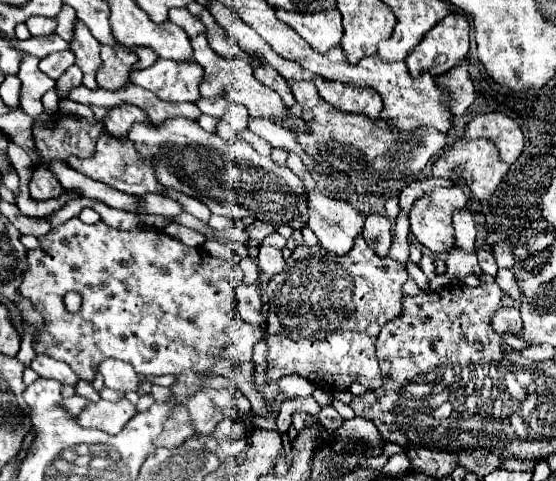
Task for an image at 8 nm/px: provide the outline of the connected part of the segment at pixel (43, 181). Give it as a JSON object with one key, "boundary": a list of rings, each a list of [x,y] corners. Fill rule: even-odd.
{"boundary":[[[46,165],[36,167],[32,181],[30,181],[30,197],[36,201],[48,201],[48,199],[56,199],[60,195],[62,195],[62,185],[46,169]]]}

